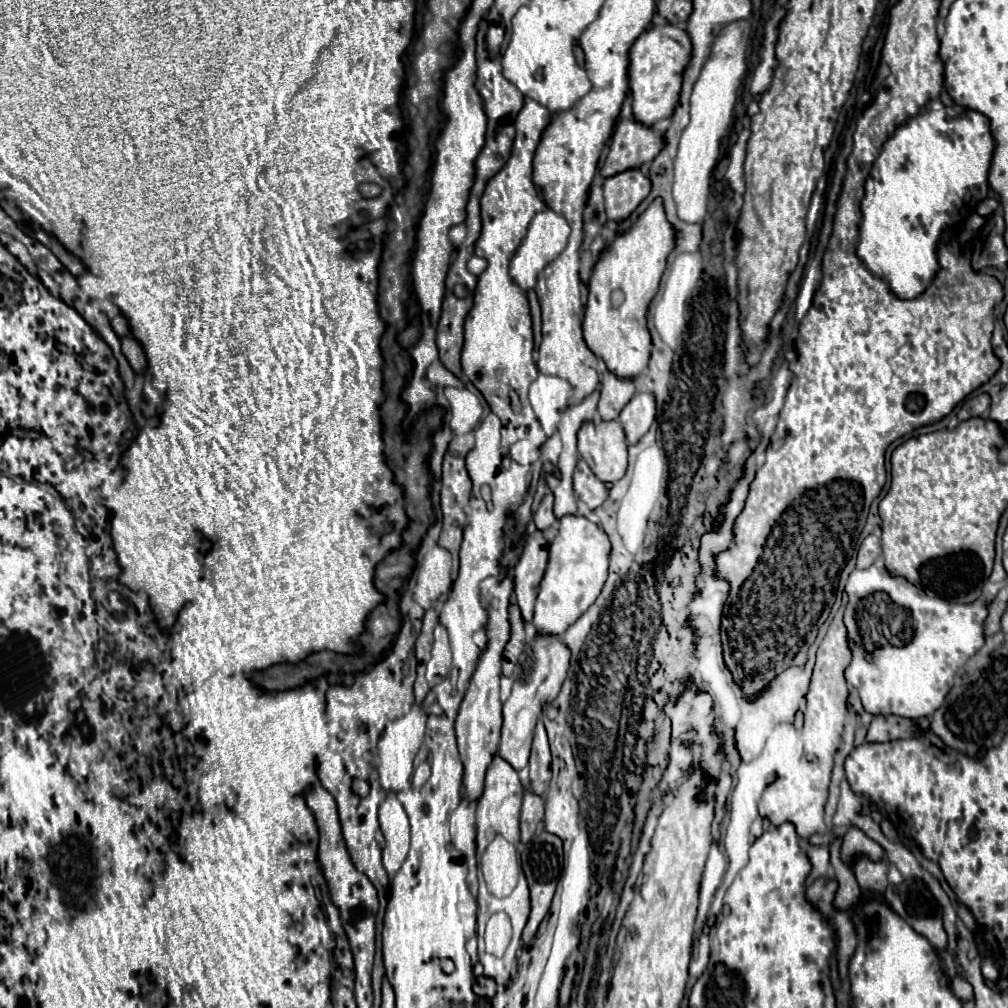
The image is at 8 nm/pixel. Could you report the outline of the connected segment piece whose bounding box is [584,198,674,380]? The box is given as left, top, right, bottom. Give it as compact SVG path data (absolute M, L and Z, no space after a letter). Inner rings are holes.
M656 198L656 202L640 214L636 224L606 248L606 254L594 266L588 282L588 304L584 310L584 340L596 356L602 356L608 370L618 378L634 380L648 368L652 340L646 328L646 310L658 292L658 284L672 248L674 230L664 218L660 198ZM614 290L624 294L620 304L612 302Z

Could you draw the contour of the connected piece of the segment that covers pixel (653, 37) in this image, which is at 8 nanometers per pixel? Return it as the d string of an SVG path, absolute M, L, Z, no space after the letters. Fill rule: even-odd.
M670 24L646 30L632 44L630 64L628 64L628 82L630 82L630 96L632 96L632 116L636 122L650 128L658 120L672 116L680 96L682 72L684 72L684 66L688 64L690 52L692 52L692 44L688 42L688 34Z

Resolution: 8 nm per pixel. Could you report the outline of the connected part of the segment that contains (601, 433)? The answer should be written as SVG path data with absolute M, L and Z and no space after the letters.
M618 420L584 424L578 432L578 452L604 484L614 484L626 474L628 442Z

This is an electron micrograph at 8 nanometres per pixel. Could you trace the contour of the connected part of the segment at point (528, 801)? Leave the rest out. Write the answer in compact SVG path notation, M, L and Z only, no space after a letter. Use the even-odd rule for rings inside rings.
M524 790L524 802L522 802L522 816L520 816L520 832L522 842L528 842L536 830L536 824L544 818L544 798Z

